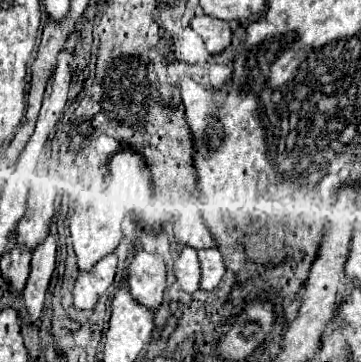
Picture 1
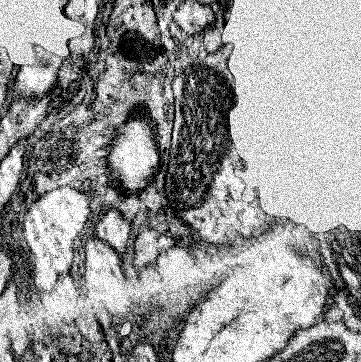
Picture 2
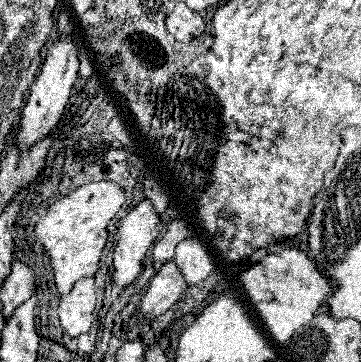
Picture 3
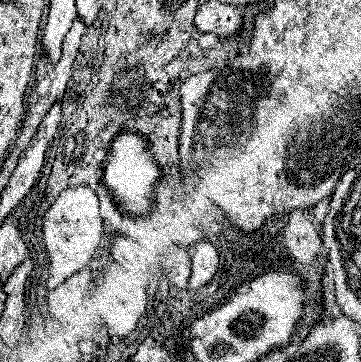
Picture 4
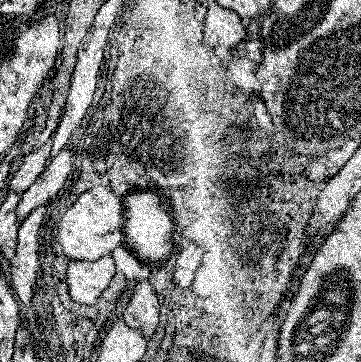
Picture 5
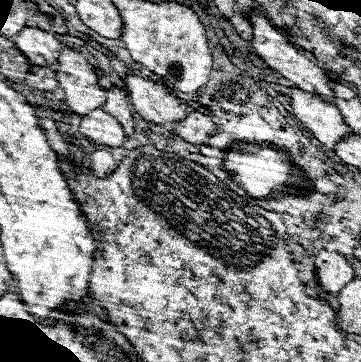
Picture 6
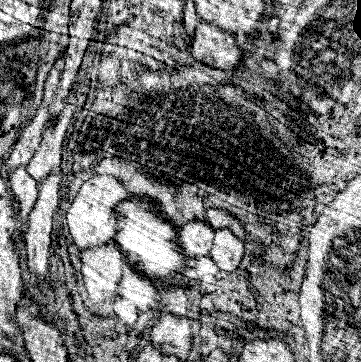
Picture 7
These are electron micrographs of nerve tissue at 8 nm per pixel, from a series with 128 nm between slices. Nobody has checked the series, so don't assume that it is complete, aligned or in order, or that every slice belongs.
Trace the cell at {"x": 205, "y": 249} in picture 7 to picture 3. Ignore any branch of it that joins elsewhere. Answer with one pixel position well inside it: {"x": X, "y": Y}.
{"x": 164, "y": 292}

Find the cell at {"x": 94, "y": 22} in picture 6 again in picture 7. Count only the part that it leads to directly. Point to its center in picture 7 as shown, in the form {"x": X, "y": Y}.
{"x": 101, "y": 270}

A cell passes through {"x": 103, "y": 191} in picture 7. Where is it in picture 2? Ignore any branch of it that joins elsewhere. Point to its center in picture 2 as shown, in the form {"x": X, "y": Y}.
{"x": 49, "y": 228}

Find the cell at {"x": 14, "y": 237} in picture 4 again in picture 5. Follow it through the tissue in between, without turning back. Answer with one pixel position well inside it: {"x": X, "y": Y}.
{"x": 53, "y": 177}

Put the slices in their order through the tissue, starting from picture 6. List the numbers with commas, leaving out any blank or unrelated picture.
6, 3, 2, 4, 1, 5, 7

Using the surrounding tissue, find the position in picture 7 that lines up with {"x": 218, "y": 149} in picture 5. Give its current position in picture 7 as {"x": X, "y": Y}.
{"x": 223, "y": 143}

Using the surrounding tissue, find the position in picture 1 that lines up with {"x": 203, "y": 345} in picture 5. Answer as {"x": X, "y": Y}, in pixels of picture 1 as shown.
{"x": 216, "y": 333}

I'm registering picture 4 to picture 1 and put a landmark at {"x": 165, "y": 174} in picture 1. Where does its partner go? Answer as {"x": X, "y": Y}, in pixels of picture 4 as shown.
{"x": 174, "y": 179}

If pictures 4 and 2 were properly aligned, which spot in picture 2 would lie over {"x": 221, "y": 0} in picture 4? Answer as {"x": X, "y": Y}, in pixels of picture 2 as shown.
{"x": 201, "y": 5}

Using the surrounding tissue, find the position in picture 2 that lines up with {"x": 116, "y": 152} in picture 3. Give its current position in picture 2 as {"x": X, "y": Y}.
{"x": 82, "y": 169}

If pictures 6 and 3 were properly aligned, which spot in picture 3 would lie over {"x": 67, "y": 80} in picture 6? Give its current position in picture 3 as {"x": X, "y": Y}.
{"x": 143, "y": 319}

